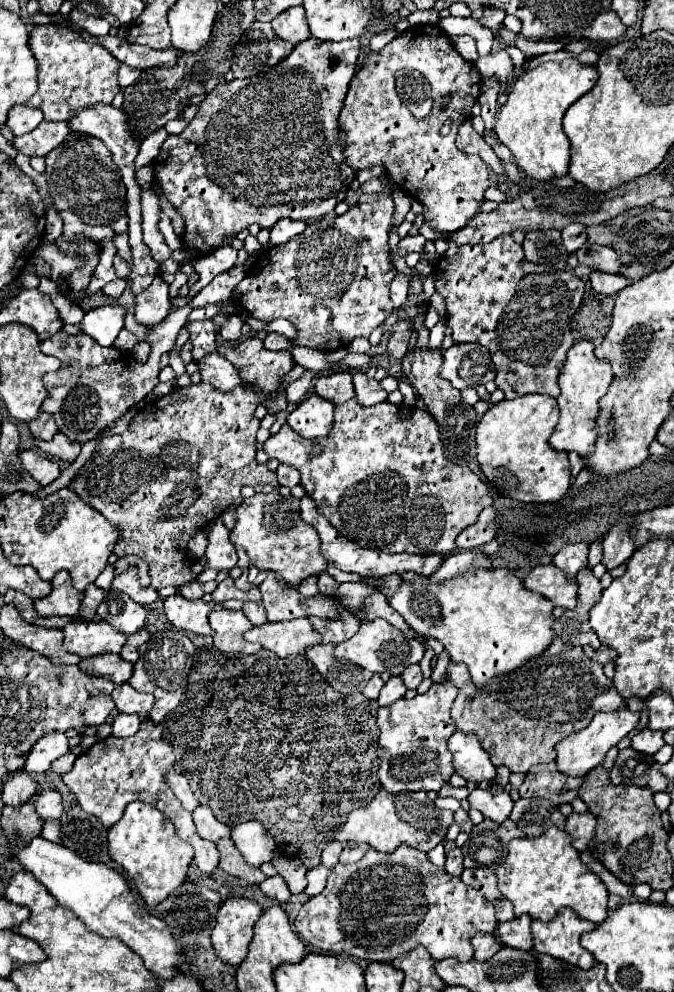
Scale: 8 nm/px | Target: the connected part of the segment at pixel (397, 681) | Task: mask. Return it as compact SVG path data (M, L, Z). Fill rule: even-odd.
M391 677L391 679L383 685L377 703L379 703L379 705L391 705L393 701L401 699L401 697L405 695L405 691L407 691L407 689L405 689L405 685L403 685L403 679L401 679L401 677Z

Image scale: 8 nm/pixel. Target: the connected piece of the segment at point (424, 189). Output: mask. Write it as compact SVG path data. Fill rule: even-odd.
M415 25L415 27L409 27L405 33L401 33L397 39L393 39L389 45L385 45L381 51L367 55L365 63L363 63L361 69L355 73L355 77L353 77L353 81L351 81L351 85L349 85L349 93L347 93L347 99L345 99L345 107L343 107L343 113L341 113L341 117L339 117L339 123L341 123L343 133L345 133L345 149L343 149L345 163L347 163L351 169L355 169L355 171L365 169L365 167L371 167L371 165L381 165L381 167L385 167L385 171L391 175L393 183L397 183L399 189L407 191L413 199L417 199L419 203L423 203L423 207L425 207L423 219L425 219L425 223L427 223L431 229L455 233L455 231L459 231L459 229L463 229L463 227L467 227L469 221L479 213L479 207L481 207L481 203L485 201L485 191L487 191L487 187L491 185L491 181L489 181L489 169L487 169L487 165L483 163L483 159L481 159L481 157L475 157L475 155L467 155L467 153L463 153L463 151L459 151L459 149L455 147L455 135L457 135L457 129L459 129L457 125L461 125L465 119L471 117L471 107L473 107L473 103L477 101L479 93L481 93L481 75L479 75L475 63L465 61L465 59L455 51L455 47L453 47L449 35L447 35L439 25ZM397 73L403 73L401 77L405 77L407 73L409 73L409 75L411 75L411 73L417 73L419 77L425 77L425 79L429 81L429 85L431 85L433 109L431 109L431 113L429 113L427 117L417 119L417 117L409 111L407 103L401 101L401 95L397 93ZM443 97L449 97L449 103L447 103L445 111L441 111L441 107L443 107Z

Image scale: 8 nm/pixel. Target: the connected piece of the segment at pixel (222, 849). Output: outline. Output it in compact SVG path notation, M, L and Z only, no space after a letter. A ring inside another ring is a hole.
M221 839L221 841L217 843L217 849L219 849L219 853L221 853L219 867L221 867L225 873L229 873L229 875L233 875L233 877L241 877L241 879L245 879L245 881L249 881L249 883L261 883L261 881L265 879L265 875L263 875L261 869L251 867L251 865L243 859L243 855L239 853L239 849L233 845L231 839Z

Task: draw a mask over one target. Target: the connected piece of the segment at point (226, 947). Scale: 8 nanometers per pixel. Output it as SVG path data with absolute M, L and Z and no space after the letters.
M231 897L219 907L211 941L221 961L235 967L243 963L253 939L253 927L261 913L261 905L243 897Z

